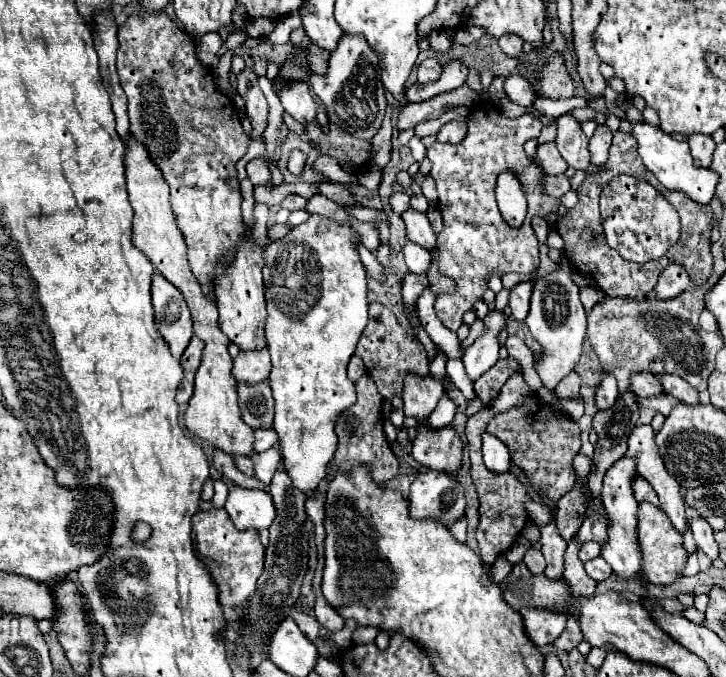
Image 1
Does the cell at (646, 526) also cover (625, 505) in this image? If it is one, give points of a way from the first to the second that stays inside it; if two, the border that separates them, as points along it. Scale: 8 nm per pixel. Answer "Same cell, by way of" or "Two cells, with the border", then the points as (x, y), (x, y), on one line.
Two cells, with the border (638, 502), (636, 542), (639, 544), (640, 554), (642, 554), (642, 563), (640, 564), (639, 571), (641, 578)

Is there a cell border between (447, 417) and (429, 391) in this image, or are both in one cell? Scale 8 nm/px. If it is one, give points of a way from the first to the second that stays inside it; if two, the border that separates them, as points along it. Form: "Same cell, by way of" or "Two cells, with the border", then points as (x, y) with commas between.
Two cells, with the border (428, 419), (429, 415), (431, 415), (431, 413), (435, 410), (436, 404), (439, 402), (440, 396), (443, 396), (445, 392)

